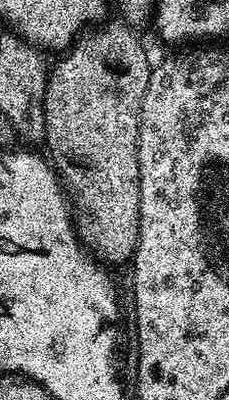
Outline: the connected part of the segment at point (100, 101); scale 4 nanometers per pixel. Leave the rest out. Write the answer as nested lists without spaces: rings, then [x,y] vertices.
[[[124,20],[117,22],[106,21],[88,32],[82,33],[68,50],[60,55],[57,63],[52,63],[49,70],[49,82],[45,86],[45,140],[44,145],[49,146],[48,161],[51,163],[58,179],[63,183],[72,205],[75,207],[75,229],[77,237],[98,259],[109,262],[128,263],[133,257],[139,240],[139,124],[141,123],[141,109],[143,96],[147,96],[147,80],[151,69],[151,61],[145,55],[145,46],[137,39],[132,25]]]

